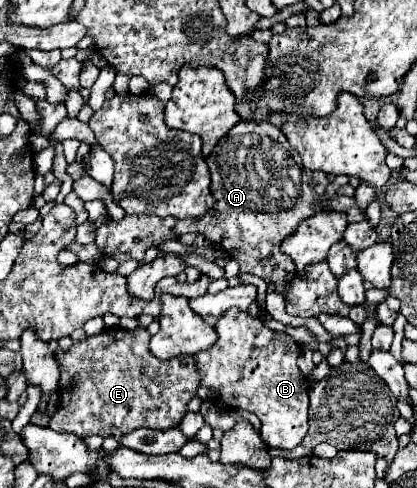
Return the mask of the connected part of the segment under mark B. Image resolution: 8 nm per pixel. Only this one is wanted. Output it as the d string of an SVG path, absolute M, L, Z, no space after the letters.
M233 307L217 319L217 343L195 355L201 383L213 389L223 409L247 409L261 421L261 439L269 447L295 449L309 429L309 381L297 367L299 345L287 333L273 333L259 317Z

